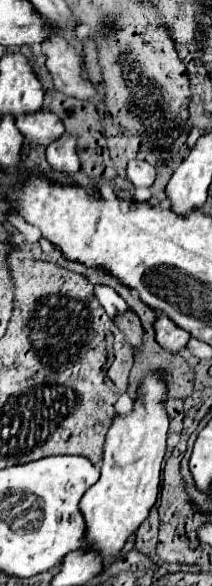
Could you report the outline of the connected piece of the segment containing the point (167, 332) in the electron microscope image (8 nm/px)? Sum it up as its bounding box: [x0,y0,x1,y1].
[155,316,191,352]

